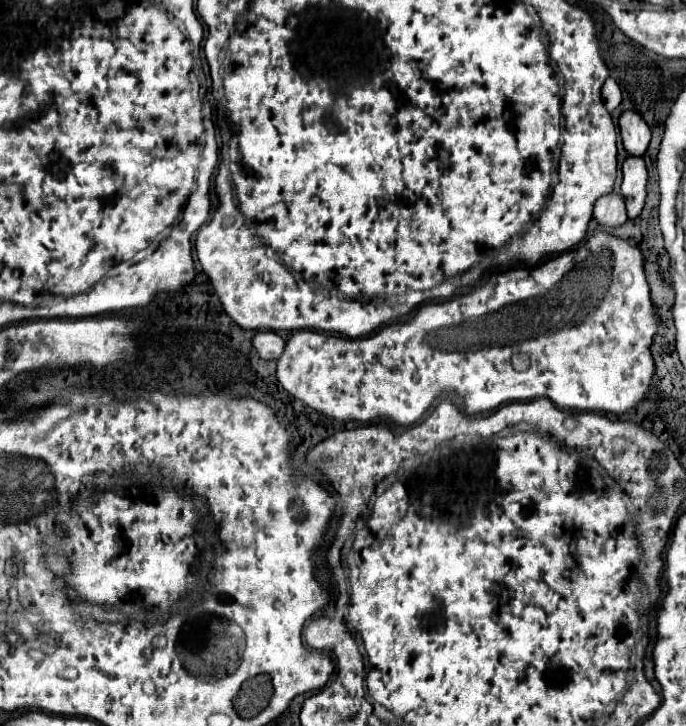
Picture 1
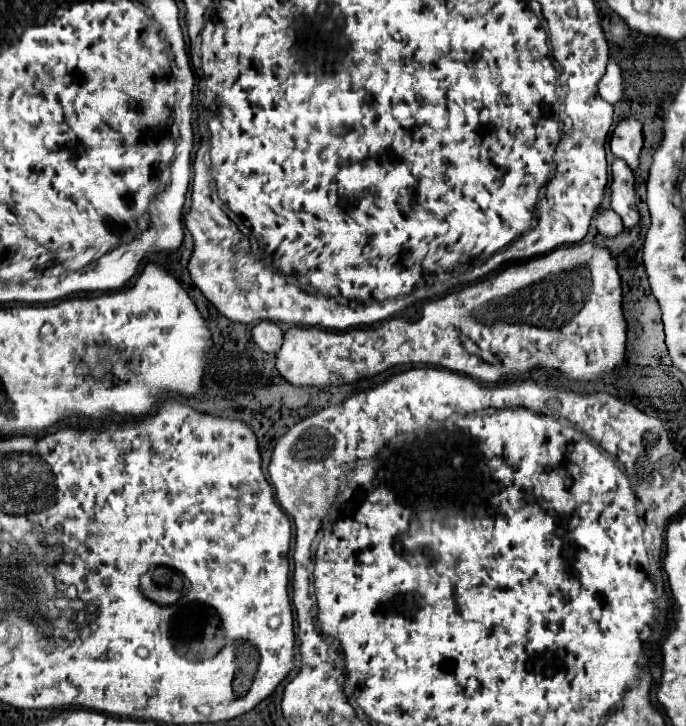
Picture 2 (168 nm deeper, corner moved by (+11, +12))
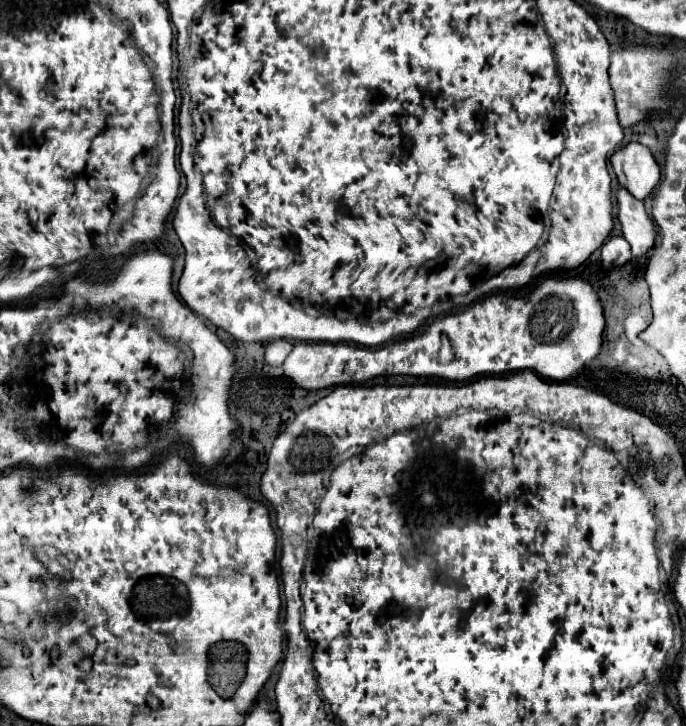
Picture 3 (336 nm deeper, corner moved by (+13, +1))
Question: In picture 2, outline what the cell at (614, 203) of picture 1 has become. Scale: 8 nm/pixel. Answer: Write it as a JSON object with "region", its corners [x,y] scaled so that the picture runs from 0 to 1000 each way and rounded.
{"region":[[[878,289],[872,292],[872,298],[866,298],[866,309],[872,314],[872,320],[878,325],[901,325],[907,317],[910,317],[910,309],[907,309],[907,300],[892,292],[892,289]]]}

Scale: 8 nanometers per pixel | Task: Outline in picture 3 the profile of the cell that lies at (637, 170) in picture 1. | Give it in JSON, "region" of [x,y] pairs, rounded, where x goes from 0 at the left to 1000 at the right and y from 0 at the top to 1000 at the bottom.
{"region":[[[910,258],[901,260],[898,277],[901,277],[901,302],[907,307],[907,321],[921,340],[921,351],[924,354],[939,351],[953,337],[956,326],[956,315],[948,299],[942,296],[939,280],[924,274],[918,263]]]}

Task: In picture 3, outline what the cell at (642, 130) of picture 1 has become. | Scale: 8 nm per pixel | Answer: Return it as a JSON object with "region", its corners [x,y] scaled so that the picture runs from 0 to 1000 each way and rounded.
{"region":[[[927,194],[904,202],[889,216],[889,227],[904,255],[913,258],[927,274],[948,269],[962,249],[962,230],[956,227],[948,205]]]}

